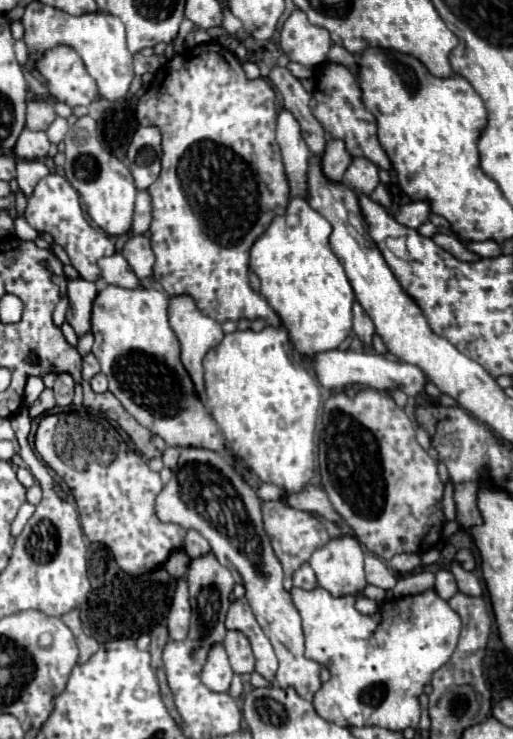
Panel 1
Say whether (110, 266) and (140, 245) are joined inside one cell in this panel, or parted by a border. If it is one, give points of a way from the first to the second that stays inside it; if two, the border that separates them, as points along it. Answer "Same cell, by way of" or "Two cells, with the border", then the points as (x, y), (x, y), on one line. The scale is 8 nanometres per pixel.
Two cells, with the border (121, 252), (130, 264), (136, 277), (144, 283)

